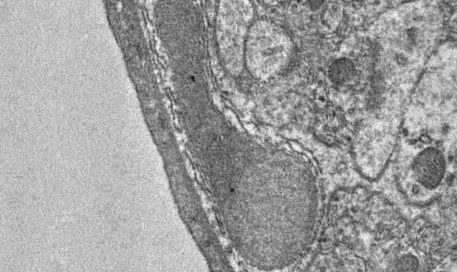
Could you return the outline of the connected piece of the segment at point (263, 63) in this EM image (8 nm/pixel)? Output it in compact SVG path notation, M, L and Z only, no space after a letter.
M256 17L245 42L245 67L257 81L268 81L287 72L296 57L296 47L284 24Z

